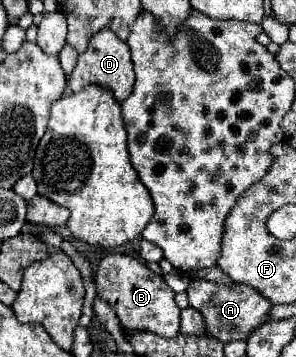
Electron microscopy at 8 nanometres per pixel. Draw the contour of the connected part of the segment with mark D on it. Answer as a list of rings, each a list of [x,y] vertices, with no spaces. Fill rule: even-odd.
[[[101,30],[101,32],[97,32],[97,36],[93,36],[93,40],[89,42],[89,48],[79,56],[77,68],[69,76],[67,84],[69,84],[71,92],[79,92],[89,84],[97,84],[97,86],[103,86],[103,88],[111,90],[117,102],[123,102],[133,90],[135,76],[133,76],[131,66],[133,66],[133,62],[131,62],[129,46],[125,42],[117,40],[117,36],[113,36],[113,32]]]

